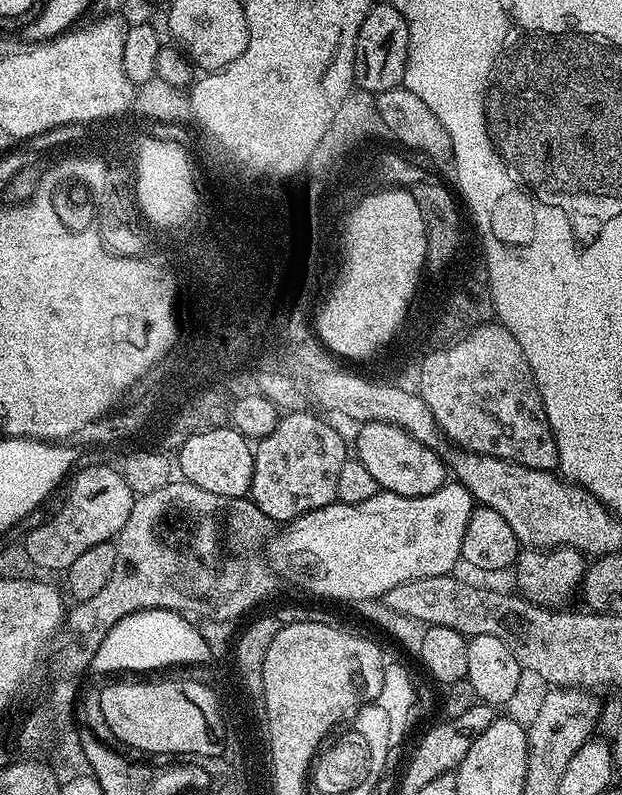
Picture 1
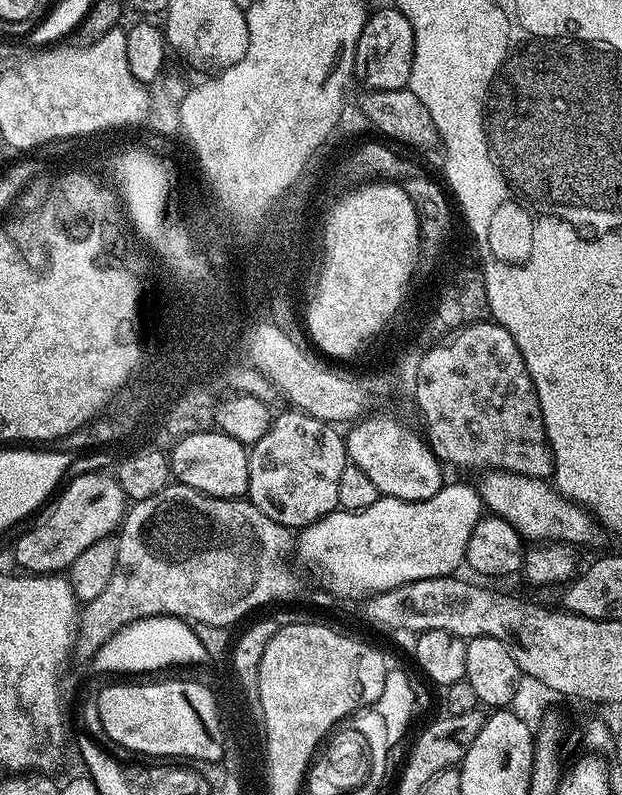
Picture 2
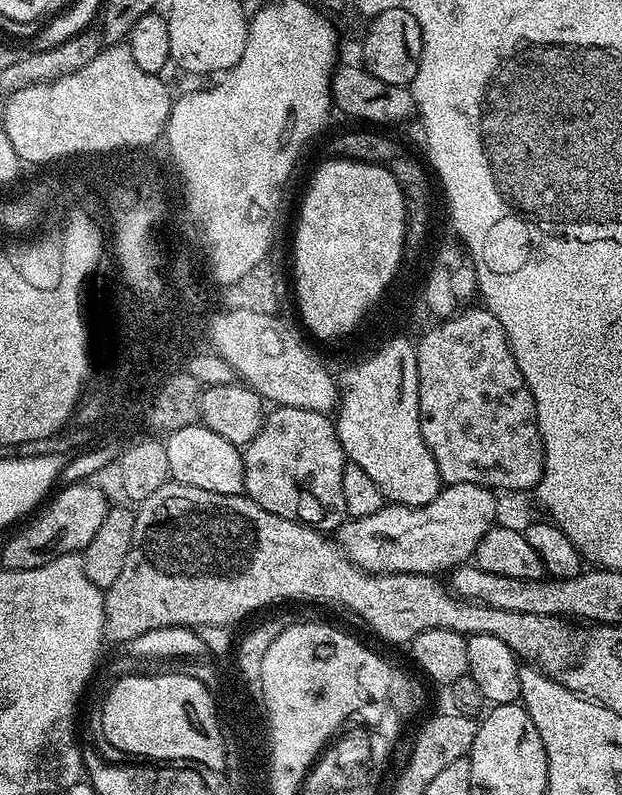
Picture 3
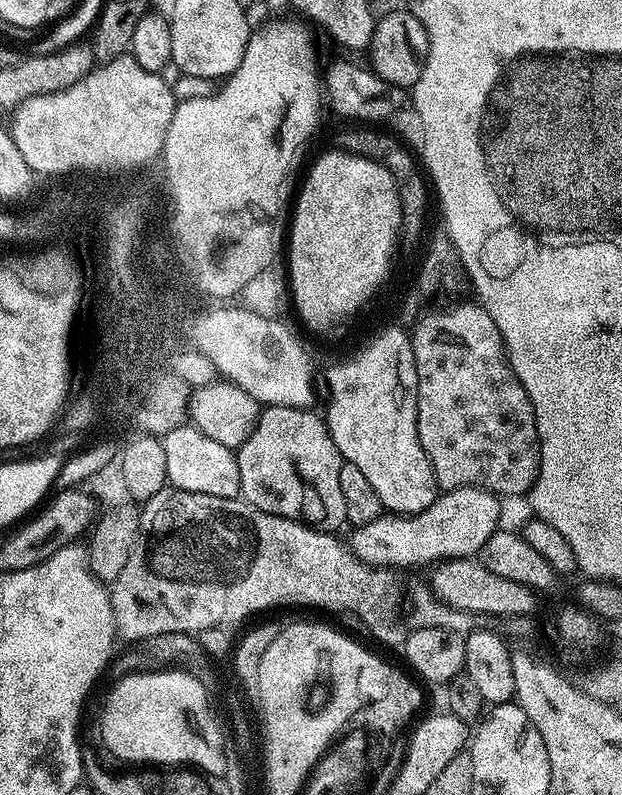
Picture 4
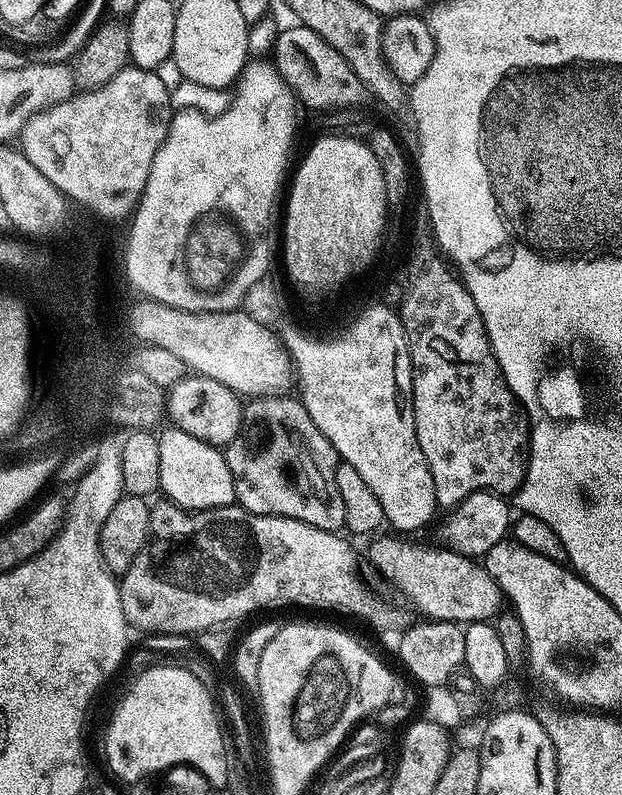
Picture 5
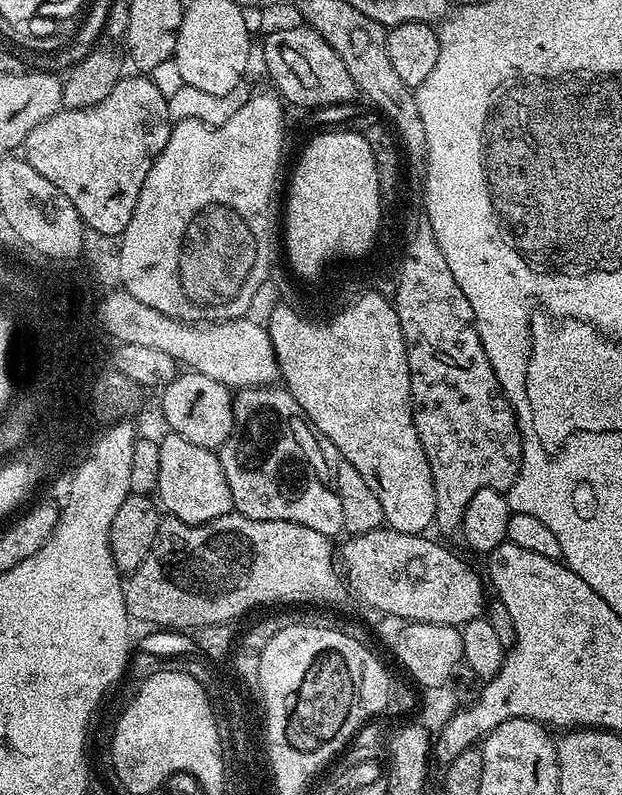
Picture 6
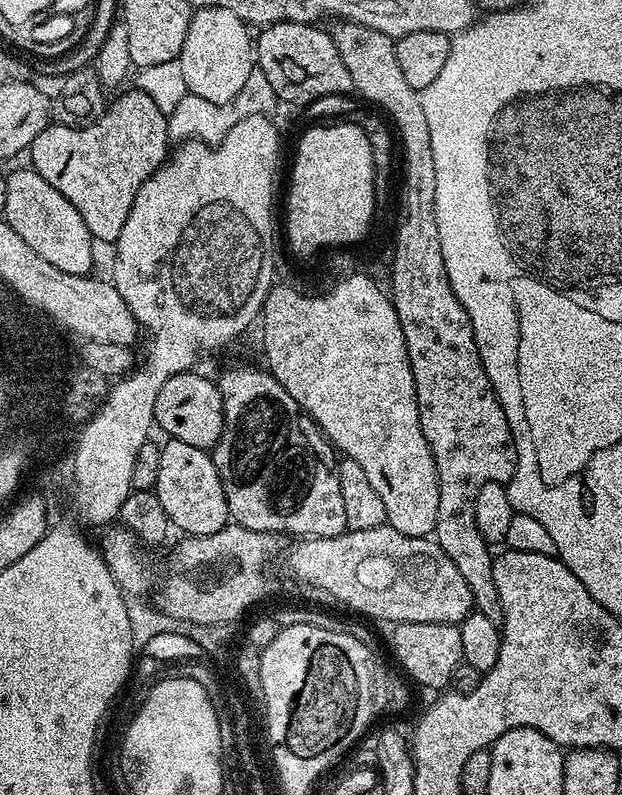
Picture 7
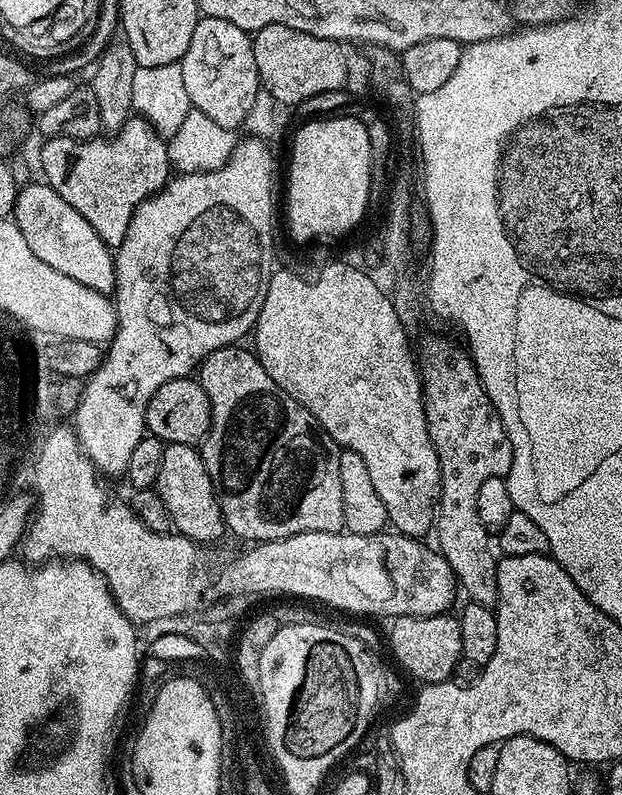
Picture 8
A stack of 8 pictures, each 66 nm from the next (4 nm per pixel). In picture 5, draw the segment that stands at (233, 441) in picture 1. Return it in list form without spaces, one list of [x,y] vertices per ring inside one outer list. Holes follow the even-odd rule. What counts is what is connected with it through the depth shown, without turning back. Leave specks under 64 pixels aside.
[[[170,426],[162,434],[160,432],[158,442],[161,459],[159,489],[173,504],[188,511],[196,511],[235,503],[233,475],[219,447],[212,446],[177,426]]]

